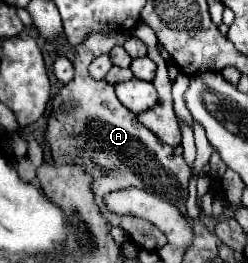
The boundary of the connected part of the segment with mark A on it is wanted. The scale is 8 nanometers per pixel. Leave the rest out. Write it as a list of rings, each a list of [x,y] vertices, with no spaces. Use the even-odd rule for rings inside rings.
[[[89,32],[81,46],[57,42],[57,54],[67,56],[75,66],[75,76],[65,84],[53,100],[53,112],[45,130],[55,164],[75,164],[93,178],[95,200],[117,190],[117,186],[139,186],[155,196],[175,204],[186,214],[187,184],[191,168],[183,156],[175,156],[173,148],[157,140],[153,132],[143,128],[135,114],[127,110],[115,96],[115,90],[105,80],[93,80],[87,72],[93,58],[107,54],[113,46],[123,46],[127,32]],[[107,170],[107,172],[101,172]]]

